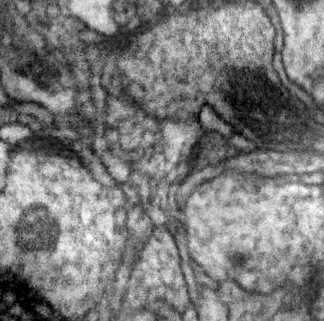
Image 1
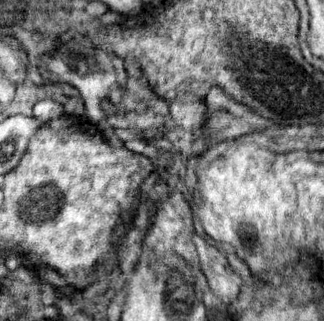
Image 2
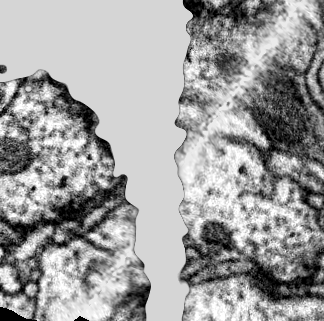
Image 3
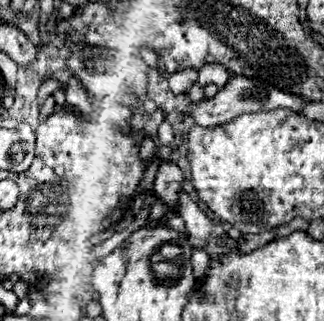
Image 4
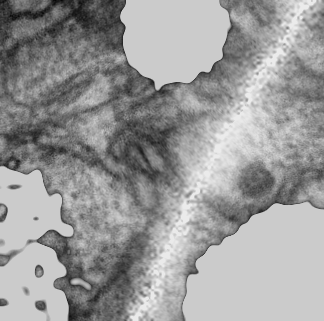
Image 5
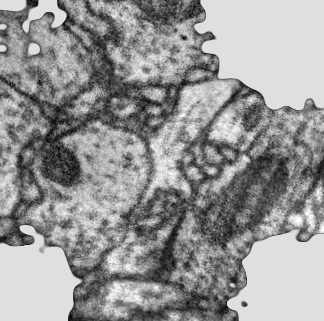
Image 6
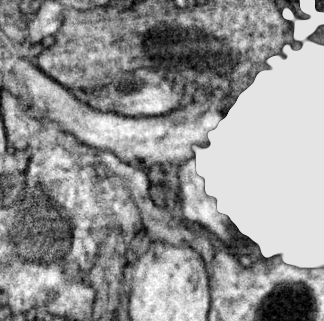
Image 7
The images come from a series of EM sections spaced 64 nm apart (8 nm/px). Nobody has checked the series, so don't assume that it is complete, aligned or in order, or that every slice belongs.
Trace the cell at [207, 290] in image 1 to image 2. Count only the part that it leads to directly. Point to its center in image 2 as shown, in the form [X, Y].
[224, 283]

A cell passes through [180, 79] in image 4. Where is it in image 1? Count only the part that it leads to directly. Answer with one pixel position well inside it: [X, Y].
[181, 141]

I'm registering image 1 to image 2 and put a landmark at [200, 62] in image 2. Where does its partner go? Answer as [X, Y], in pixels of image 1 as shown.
[188, 81]

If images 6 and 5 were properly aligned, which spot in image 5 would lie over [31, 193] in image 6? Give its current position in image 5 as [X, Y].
[292, 175]

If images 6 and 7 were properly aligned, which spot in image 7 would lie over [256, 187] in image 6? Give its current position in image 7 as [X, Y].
[176, 48]

